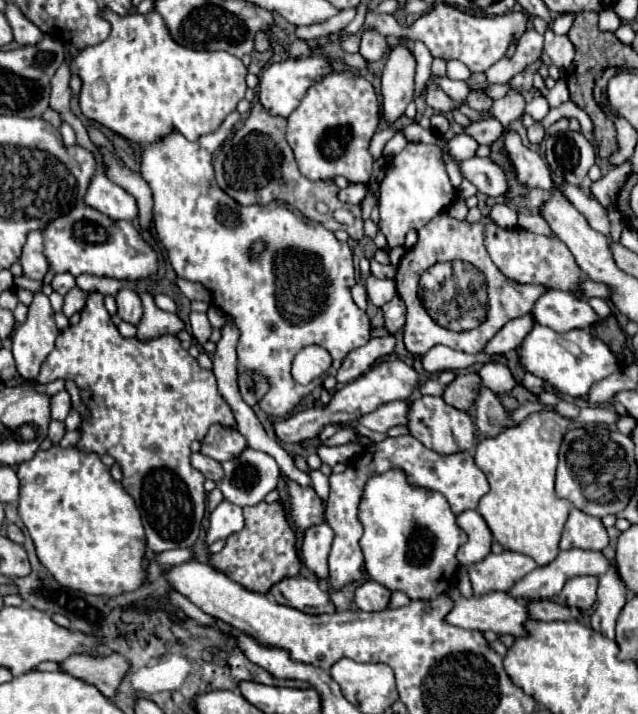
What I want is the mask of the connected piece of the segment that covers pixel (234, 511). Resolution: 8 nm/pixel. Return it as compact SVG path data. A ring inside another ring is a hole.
M221 501L217 509L209 517L211 525L207 531L205 543L211 545L217 539L227 539L231 533L243 529L243 511L239 505L231 505L229 501Z

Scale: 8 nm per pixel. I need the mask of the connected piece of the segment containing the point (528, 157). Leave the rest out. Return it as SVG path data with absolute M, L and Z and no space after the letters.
M513 131L505 133L505 151L509 153L509 157L515 165L515 171L517 171L517 179L523 185L553 189L551 171L549 171L547 163L539 157L539 153L525 147L517 133L513 133Z

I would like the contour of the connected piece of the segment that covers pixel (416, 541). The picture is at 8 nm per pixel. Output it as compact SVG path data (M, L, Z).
M403 469L371 475L363 487L359 523L363 525L359 545L371 581L391 591L403 591L409 599L435 599L453 587L455 553L467 541L467 535L457 527L455 513L441 493L411 485Z

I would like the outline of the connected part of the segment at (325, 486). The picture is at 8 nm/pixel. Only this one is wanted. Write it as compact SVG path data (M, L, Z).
M311 471L309 475L311 475L311 479L313 479L313 489L315 489L315 493L321 497L323 507L325 507L325 501L327 501L327 495L329 495L329 479L327 479L321 471Z

